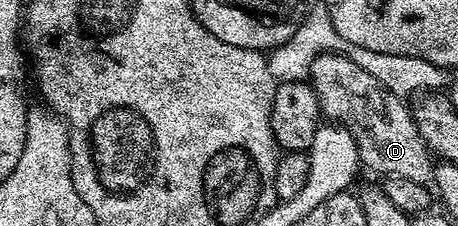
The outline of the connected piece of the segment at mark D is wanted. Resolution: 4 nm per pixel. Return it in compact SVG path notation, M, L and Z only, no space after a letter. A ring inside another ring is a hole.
M322 52L312 62L309 83L325 119L348 129L357 144L359 163L381 177L411 179L425 188L433 187L434 165L409 105L378 82L368 70L339 52Z

